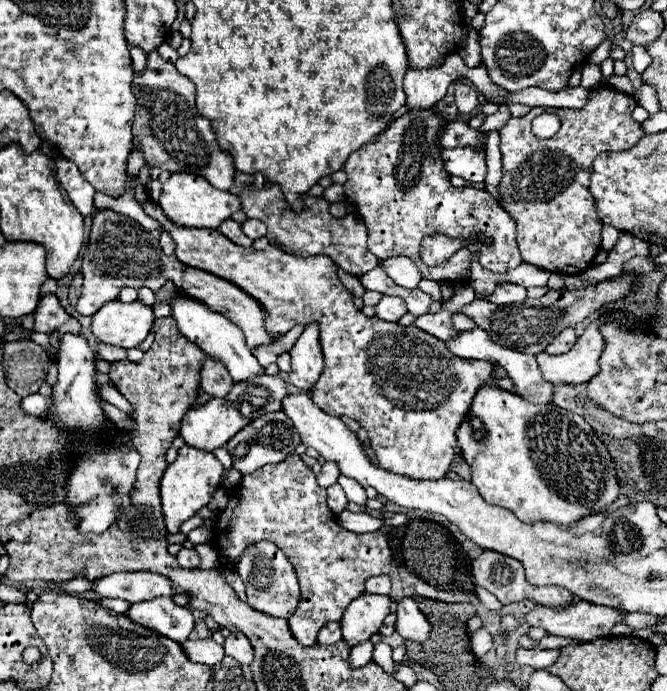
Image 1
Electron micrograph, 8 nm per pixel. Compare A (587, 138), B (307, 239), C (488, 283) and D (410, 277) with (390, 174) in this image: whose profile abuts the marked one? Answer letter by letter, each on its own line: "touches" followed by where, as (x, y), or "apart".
A: touches (512, 218)
B: touches (366, 235)
C: touches (482, 266)
D: touches (409, 259)

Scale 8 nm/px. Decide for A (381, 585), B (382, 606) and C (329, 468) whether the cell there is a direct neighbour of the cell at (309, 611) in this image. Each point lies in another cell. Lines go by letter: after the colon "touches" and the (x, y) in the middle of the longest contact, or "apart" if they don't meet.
A: touches (371, 576)
B: touches (349, 604)
C: touches (318, 483)

